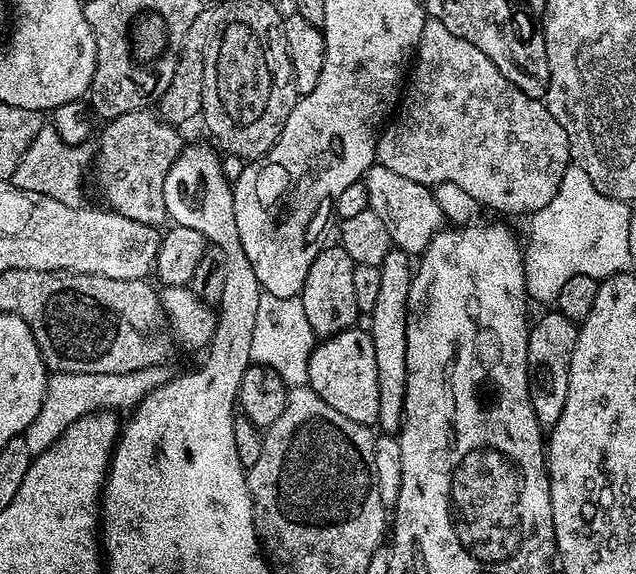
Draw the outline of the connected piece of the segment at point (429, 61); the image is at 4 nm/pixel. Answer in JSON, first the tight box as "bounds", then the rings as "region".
{"bounds":[377,19,570,215],"region":[[[427,19],[416,50],[412,72],[404,85],[392,120],[378,133],[377,164],[427,187],[452,183],[468,191],[479,206],[498,213],[533,215],[544,203],[552,203],[570,160],[568,135],[539,98],[524,95],[468,39],[454,35],[444,23]]]}

